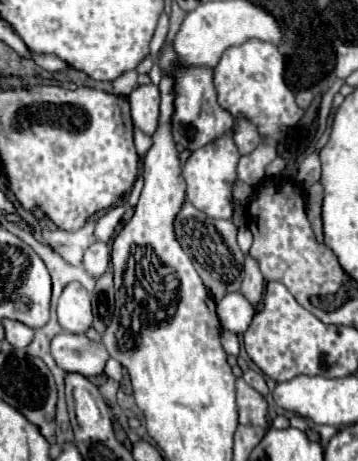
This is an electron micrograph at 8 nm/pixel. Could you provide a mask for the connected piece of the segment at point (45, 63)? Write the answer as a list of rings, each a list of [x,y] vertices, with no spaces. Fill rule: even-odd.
[[[29,50],[29,52],[31,52],[31,58],[35,60],[35,64],[39,64],[41,68],[45,68],[49,72],[59,72],[59,70],[65,70],[67,68],[67,62],[63,62],[55,54],[37,54],[33,50]]]

